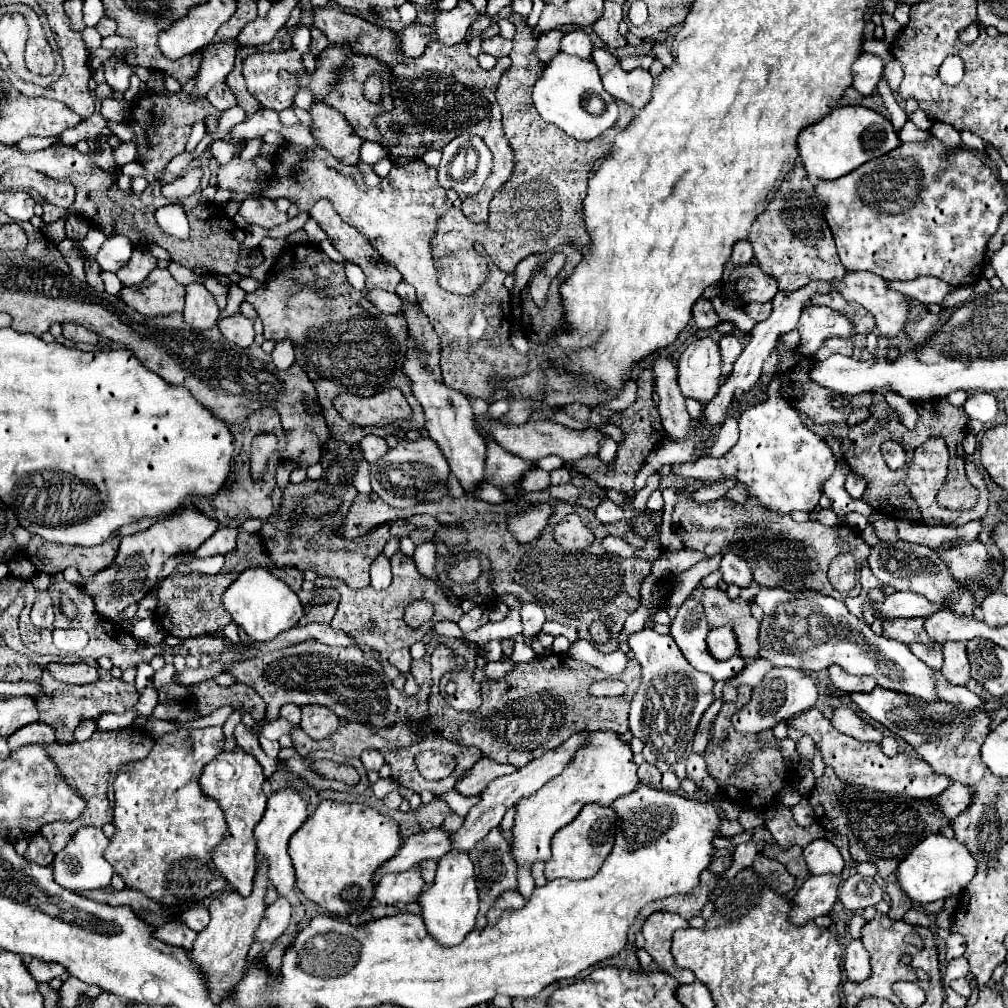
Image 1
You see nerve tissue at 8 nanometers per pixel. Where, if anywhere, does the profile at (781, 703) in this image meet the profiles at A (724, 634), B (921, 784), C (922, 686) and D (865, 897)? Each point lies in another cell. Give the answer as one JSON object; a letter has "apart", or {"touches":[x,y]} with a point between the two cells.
{"A":"apart","B":{"touches":[798,714]},"C":{"touches":[794,669]},"D":"apart"}

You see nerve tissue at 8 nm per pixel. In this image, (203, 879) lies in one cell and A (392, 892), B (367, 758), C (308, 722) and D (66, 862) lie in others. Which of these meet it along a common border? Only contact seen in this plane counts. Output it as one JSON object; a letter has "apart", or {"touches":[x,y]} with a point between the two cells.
{"A":"apart","B":"apart","C":"apart","D":{"touches":[106,859]}}

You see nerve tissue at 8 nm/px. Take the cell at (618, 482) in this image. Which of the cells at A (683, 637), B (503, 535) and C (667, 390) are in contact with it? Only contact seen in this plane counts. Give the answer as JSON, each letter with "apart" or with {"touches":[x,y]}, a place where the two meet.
{"A":"apart","B":"apart","C":{"touches":[660,422]}}

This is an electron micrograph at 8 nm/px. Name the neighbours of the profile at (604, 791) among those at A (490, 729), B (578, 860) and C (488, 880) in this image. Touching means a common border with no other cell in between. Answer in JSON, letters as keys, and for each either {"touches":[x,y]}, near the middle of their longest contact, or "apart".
{"A":{"touches":[606,728]},"B":{"touches":[570,822]},"C":{"touches":[513,857]}}

